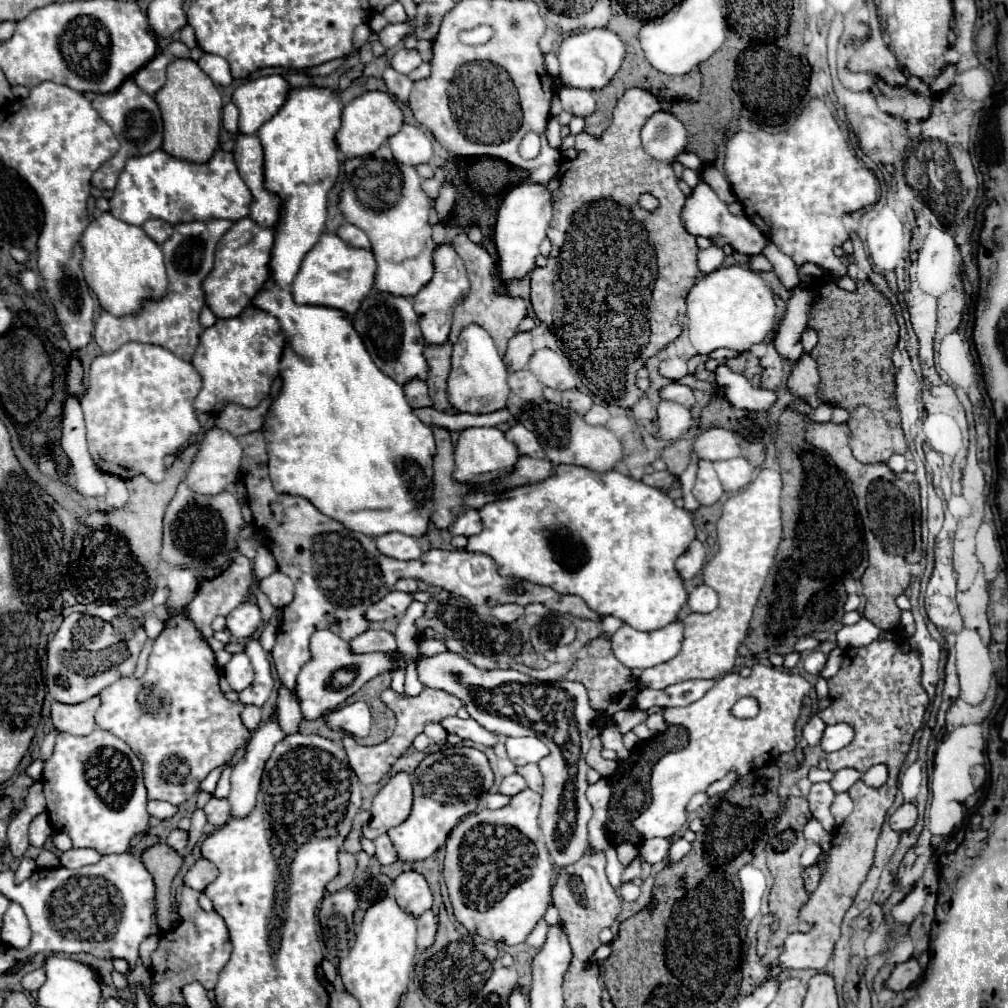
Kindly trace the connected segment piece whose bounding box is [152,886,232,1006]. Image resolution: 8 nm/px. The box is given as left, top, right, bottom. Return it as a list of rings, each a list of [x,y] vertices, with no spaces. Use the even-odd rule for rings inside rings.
[[[188,886],[182,888],[178,900],[180,924],[170,932],[162,934],[160,948],[152,954],[152,990],[154,990],[152,1000],[158,1006],[168,1006],[172,1002],[184,1004],[180,988],[192,980],[200,982],[206,990],[214,988],[218,972],[230,958],[232,944],[228,940],[224,920],[208,920],[208,914],[198,906],[198,898],[200,898],[198,890],[192,890]]]

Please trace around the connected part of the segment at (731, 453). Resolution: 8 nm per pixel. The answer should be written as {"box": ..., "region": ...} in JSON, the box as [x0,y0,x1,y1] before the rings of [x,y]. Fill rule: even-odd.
{"box":[694,428,740,460],"region":[[[710,428],[696,436],[694,452],[704,460],[728,460],[740,454],[736,434],[726,428]]]}

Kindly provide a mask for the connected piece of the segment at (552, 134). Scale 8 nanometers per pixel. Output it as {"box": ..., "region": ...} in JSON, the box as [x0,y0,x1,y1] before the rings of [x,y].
{"box":[546,116,562,148],"region":[[[550,116],[550,120],[548,120],[548,130],[546,130],[546,136],[548,136],[548,144],[552,146],[552,148],[560,148],[562,146],[562,136],[558,134],[558,120],[554,118],[554,116]]]}

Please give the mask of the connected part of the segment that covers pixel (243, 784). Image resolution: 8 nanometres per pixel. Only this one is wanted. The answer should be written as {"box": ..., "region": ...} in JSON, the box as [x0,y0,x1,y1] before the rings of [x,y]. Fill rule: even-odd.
{"box":[228,720,286,818],"region":[[[266,720],[248,740],[242,758],[234,762],[230,776],[232,790],[228,796],[232,818],[246,818],[254,810],[264,764],[270,758],[274,744],[284,736],[286,734],[276,720]]]}

